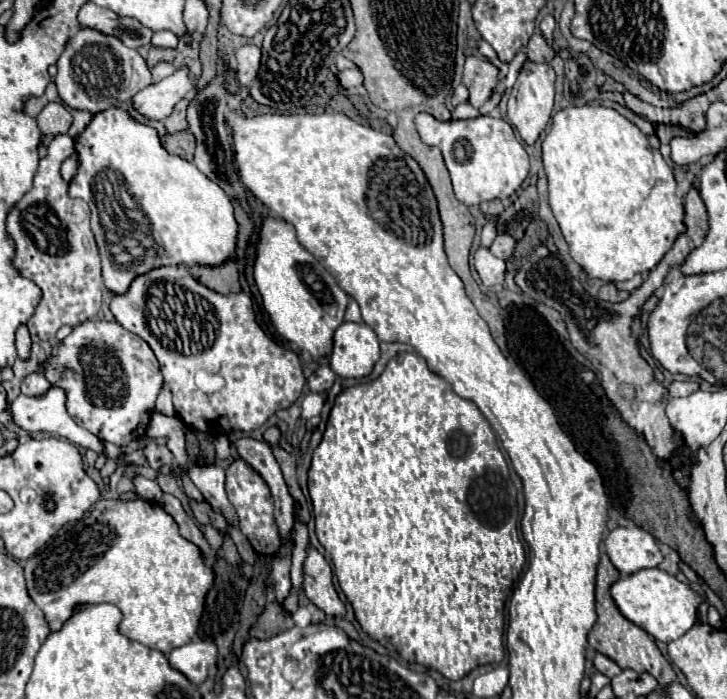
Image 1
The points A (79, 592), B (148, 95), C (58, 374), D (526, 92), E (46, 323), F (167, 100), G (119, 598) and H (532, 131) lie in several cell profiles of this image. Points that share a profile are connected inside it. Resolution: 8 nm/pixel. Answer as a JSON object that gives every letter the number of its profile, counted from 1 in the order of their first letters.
{"A":1,"B":2,"C":3,"D":4,"E":5,"F":2,"G":1,"H":4}

